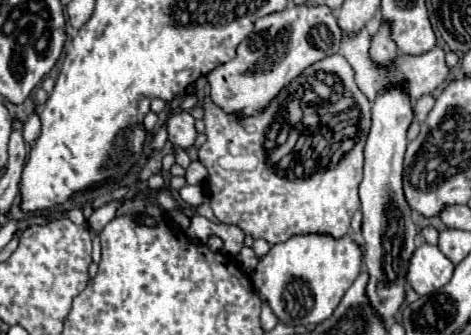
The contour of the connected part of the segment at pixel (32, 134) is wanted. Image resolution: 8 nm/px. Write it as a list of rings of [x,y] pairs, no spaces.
[[[32,112],[24,121],[23,138],[24,141],[33,146],[41,132],[41,123],[36,112]]]

